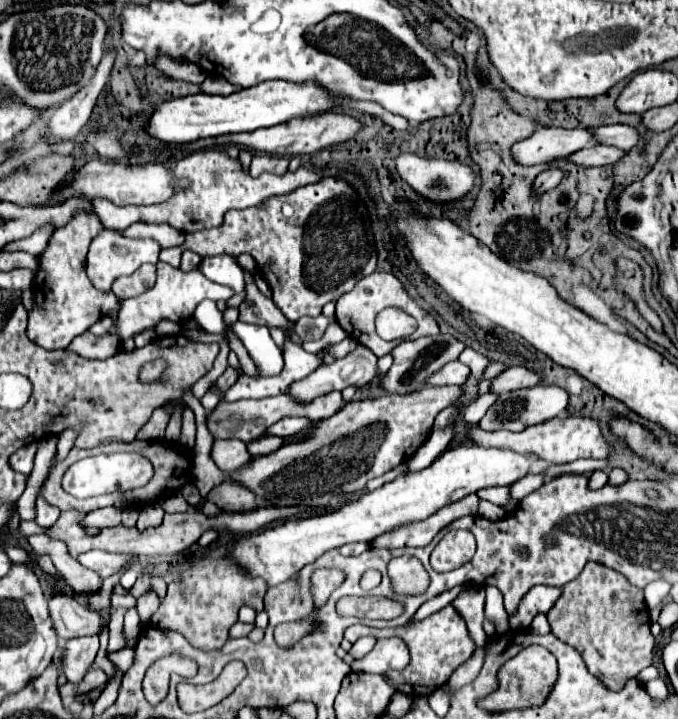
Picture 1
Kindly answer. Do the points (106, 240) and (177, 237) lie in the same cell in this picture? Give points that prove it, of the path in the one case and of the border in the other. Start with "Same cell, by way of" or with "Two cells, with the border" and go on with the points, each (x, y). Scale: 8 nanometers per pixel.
Two cells, with the border (122, 232), (125, 237), (135, 239), (151, 238), (157, 240), (160, 243), (161, 249)

